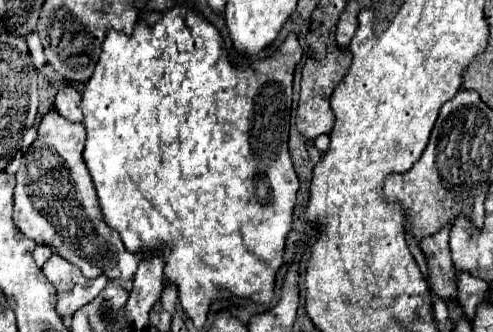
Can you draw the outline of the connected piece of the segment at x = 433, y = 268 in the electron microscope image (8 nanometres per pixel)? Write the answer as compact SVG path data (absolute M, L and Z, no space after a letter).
M450 224L444 226L440 232L428 236L422 240L420 248L428 264L428 284L430 290L444 302L454 302L456 300L456 270L450 260L450 248L448 248L448 232Z

